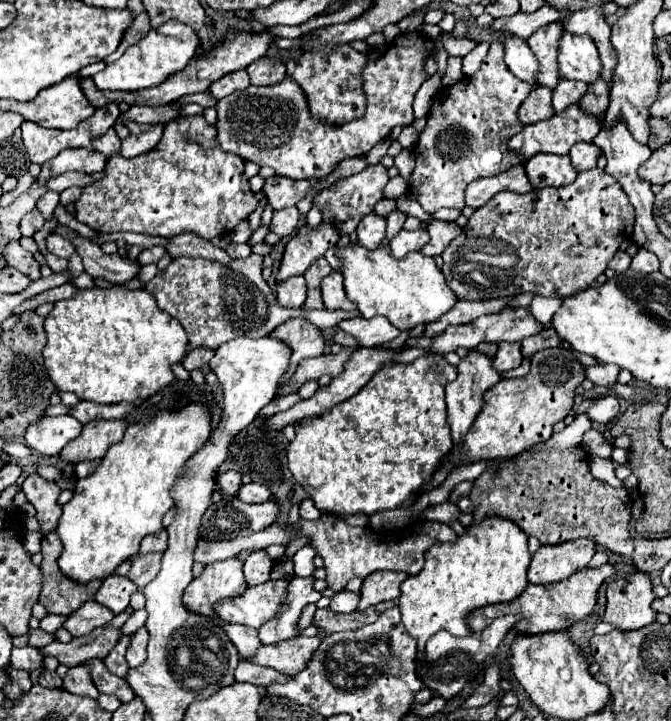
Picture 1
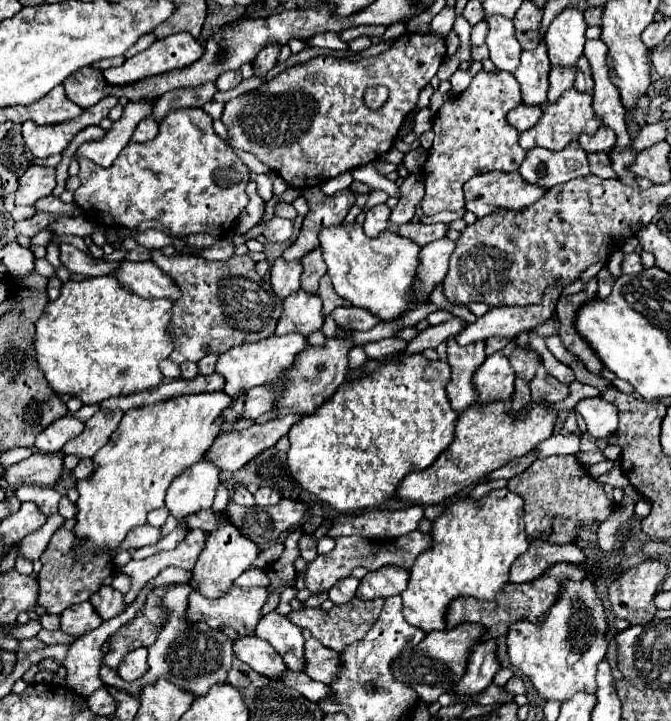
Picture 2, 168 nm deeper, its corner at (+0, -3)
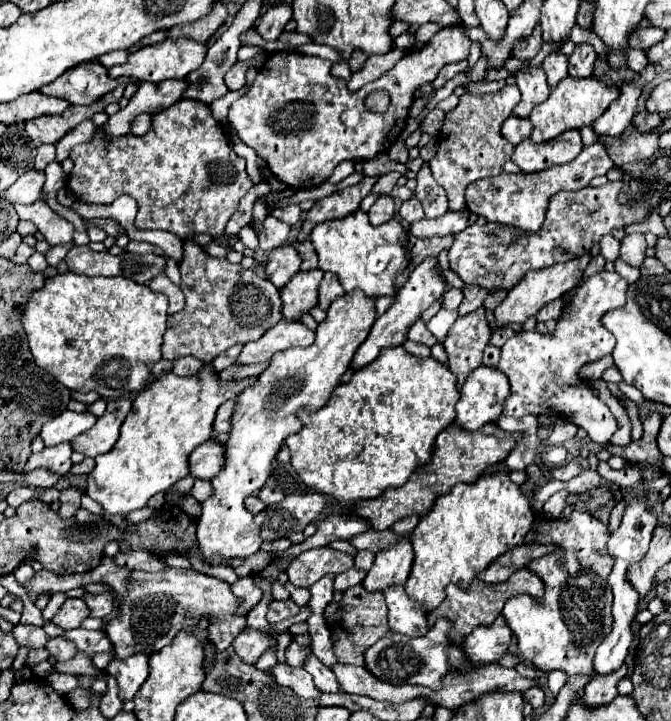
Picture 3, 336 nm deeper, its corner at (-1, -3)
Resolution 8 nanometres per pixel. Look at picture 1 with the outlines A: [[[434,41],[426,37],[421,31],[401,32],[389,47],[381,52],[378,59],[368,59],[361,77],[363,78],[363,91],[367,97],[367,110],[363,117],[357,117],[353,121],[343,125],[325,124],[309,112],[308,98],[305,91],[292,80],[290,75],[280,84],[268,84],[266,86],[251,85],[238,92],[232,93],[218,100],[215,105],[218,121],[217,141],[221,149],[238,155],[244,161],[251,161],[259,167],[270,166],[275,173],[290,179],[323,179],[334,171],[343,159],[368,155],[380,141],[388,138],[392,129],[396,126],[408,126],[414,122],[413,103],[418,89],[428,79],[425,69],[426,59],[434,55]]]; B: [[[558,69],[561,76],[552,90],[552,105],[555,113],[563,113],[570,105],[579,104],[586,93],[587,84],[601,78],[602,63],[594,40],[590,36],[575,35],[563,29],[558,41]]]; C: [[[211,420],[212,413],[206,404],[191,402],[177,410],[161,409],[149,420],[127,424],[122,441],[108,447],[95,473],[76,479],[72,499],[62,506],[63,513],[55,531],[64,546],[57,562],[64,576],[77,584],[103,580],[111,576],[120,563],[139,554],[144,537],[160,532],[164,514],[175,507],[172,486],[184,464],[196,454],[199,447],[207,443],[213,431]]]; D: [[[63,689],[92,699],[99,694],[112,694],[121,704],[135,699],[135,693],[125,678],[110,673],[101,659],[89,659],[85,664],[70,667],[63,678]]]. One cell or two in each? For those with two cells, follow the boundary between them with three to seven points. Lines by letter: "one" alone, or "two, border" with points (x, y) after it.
A: one
B: two, border (560, 76), (568, 79), (582, 80), (586, 84)
C: one
D: two, border (85, 663), (89, 669), (93, 684), (99, 693)

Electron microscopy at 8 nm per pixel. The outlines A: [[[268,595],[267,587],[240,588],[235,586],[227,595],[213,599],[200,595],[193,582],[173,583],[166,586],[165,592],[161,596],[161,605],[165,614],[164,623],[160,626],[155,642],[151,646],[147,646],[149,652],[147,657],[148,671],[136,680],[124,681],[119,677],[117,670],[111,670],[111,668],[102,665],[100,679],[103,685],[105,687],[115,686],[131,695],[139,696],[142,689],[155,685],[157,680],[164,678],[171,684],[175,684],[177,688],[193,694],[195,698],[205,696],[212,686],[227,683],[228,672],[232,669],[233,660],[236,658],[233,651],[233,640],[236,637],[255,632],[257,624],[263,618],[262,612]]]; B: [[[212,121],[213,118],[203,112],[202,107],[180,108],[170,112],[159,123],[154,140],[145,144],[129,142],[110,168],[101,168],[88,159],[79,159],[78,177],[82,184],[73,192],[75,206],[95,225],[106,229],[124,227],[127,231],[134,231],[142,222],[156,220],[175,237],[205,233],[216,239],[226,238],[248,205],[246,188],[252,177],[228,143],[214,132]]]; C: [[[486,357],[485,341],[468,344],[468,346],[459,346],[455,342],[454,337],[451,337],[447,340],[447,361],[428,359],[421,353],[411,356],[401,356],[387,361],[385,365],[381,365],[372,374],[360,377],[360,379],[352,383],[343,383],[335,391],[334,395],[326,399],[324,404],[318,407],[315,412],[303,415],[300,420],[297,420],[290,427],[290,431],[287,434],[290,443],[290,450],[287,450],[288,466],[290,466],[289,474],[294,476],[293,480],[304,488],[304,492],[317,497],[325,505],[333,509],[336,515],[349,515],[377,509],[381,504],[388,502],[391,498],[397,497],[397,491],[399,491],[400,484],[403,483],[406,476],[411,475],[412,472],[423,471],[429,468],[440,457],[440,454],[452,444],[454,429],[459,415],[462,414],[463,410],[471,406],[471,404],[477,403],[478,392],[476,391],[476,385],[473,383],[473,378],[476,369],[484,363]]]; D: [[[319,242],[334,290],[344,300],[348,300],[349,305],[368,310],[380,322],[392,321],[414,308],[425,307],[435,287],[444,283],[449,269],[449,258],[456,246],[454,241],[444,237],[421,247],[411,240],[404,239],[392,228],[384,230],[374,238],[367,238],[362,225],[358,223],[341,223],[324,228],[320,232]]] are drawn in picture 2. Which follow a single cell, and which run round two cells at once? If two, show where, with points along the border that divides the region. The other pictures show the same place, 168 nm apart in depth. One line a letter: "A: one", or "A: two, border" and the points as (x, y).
A: two, border (190, 583), (192, 589), (187, 598), (186, 618), (205, 621), (232, 641)
B: one
C: two, border (447, 361), (450, 378), (445, 386), (445, 394), (449, 406), (458, 415)
D: two, border (421, 247), (418, 253), (418, 277), (410, 289), (410, 295), (415, 298), (428, 297)

